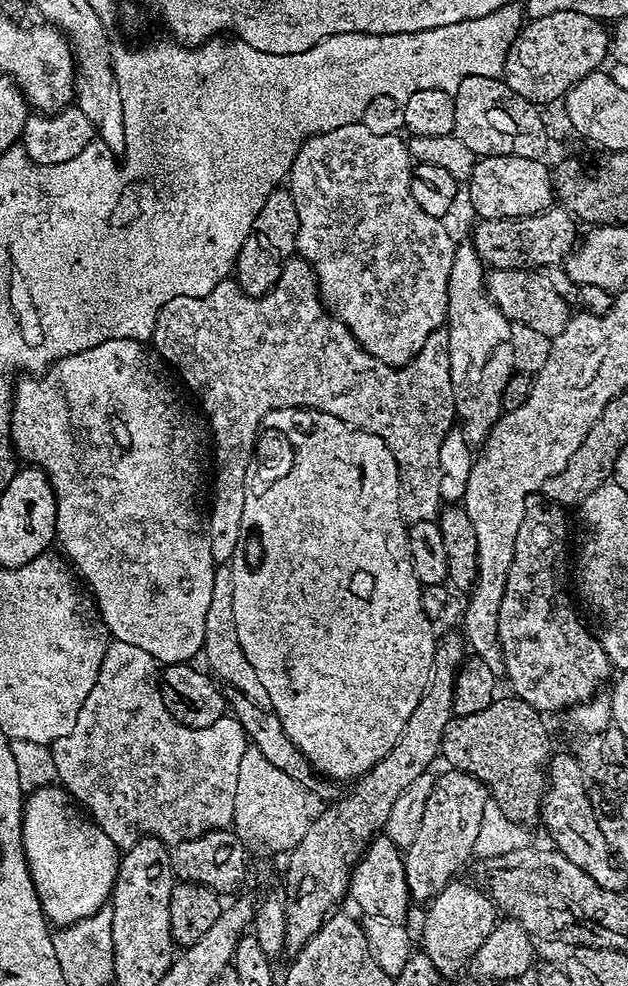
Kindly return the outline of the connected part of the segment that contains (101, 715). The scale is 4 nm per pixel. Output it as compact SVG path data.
M112 640L109 643L106 654L102 658L102 662L98 666L96 687L91 693L88 703L81 707L78 714L78 722L74 722L74 730L70 730L70 734L66 734L66 738L58 738L50 746L52 757L54 758L54 766L56 767L57 781L68 789L73 800L83 805L88 815L96 821L98 827L121 850L127 850L130 846L134 846L134 842L138 842L143 836L157 836L159 840L163 840L165 844L171 846L183 840L198 838L207 832L231 829L236 818L238 766L242 766L242 754L250 746L249 736L244 733L243 726L231 714L225 714L222 718L218 718L218 722L214 722L214 726L209 728L191 728L185 724L178 723L170 714L170 710L162 698L160 678L161 673L158 671L158 662L150 654L146 654L146 650L141 650L138 646L130 646L130 642Z

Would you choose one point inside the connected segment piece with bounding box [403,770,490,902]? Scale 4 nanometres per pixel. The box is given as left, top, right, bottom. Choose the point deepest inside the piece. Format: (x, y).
(454, 813)

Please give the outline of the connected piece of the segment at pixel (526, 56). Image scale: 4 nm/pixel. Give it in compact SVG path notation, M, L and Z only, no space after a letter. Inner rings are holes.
M562 10L558 14L546 14L546 18L528 20L521 27L506 54L502 79L514 94L537 106L547 106L563 101L578 81L597 71L609 56L610 32L601 21Z

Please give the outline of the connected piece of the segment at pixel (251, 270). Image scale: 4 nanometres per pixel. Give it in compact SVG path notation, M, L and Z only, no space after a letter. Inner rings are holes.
M287 190L271 192L258 210L258 218L254 218L252 232L242 242L242 250L234 265L234 279L240 289L248 296L265 296L272 291L278 282L282 267L282 258L288 258L297 251L298 238L298 206L294 206L294 198Z

